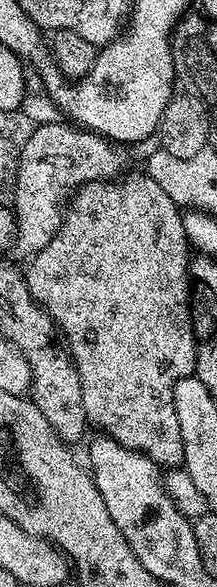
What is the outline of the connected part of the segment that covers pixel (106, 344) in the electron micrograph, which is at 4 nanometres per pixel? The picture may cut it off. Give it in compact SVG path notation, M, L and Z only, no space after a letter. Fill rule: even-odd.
M129 173L123 174L117 181L99 181L97 183L86 183L83 187L79 187L74 192L72 198L69 200L68 206L65 208L62 217L62 228L56 233L56 237L52 237L52 241L48 241L48 245L44 248L39 255L33 256L29 260L30 268L25 268L24 274L26 276L26 284L28 289L32 293L32 297L35 301L42 306L48 314L54 318L55 328L60 332L66 340L64 340L65 346L68 348L70 357L73 359L76 369L80 373L80 389L82 390L82 396L84 397L84 413L87 420L91 424L94 423L101 431L101 434L109 435L111 439L115 439L120 445L124 445L128 449L138 451L142 455L146 455L148 458L157 463L159 468L162 469L178 469L182 467L182 458L184 457L184 441L180 441L180 421L176 421L176 409L174 408L174 387L179 383L181 379L189 379L195 374L196 364L198 362L198 348L199 344L194 343L194 323L190 320L190 283L192 284L192 276L190 273L190 265L192 262L192 248L190 240L187 239L184 233L184 221L182 220L182 211L179 204L172 201L172 197L168 197L168 193L164 193L164 189L160 189L160 185L156 185L156 181L152 181L152 177L145 173L139 173L139 175L129 175Z

